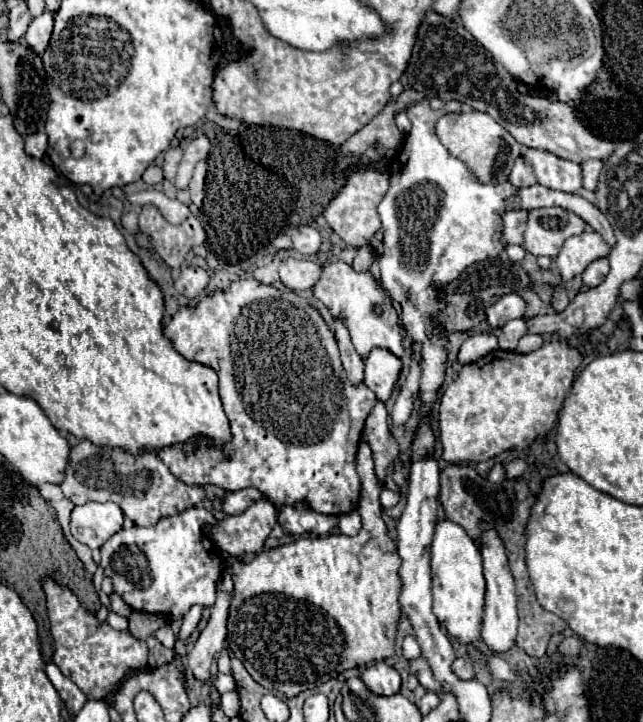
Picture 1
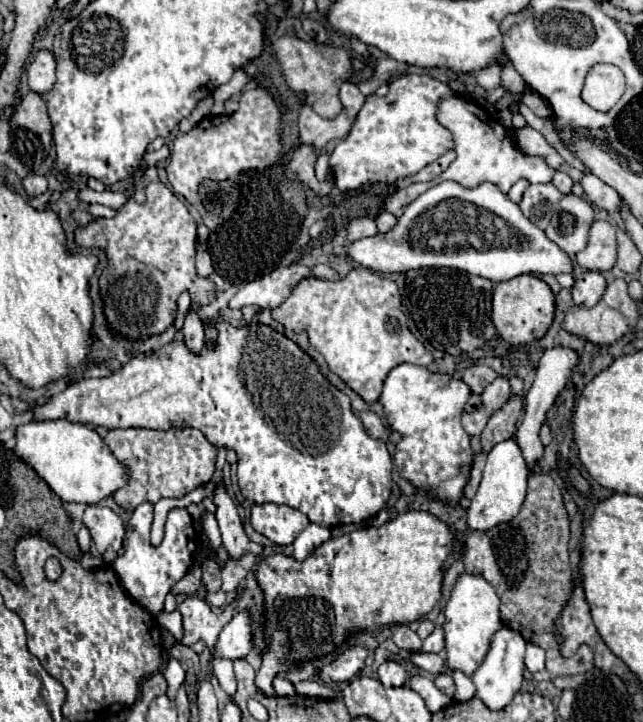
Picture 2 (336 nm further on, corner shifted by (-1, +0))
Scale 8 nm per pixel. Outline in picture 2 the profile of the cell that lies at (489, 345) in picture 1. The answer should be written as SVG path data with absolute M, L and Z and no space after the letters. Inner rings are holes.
M353 268L339 282L315 276L303 278L291 296L271 316L295 334L307 332L309 344L319 350L329 366L349 388L353 388L367 404L381 396L385 376L399 364L411 362L427 366L433 356L409 332L408 316L402 311L397 284L367 268Z

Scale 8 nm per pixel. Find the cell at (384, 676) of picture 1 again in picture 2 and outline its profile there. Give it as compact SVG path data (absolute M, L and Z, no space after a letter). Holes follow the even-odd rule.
M395 660L383 662L379 666L377 674L379 674L379 680L383 686L403 686L407 682L407 670Z

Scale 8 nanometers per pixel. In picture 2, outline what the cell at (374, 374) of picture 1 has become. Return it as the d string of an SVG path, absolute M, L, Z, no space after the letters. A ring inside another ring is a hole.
M399 364L393 368L383 382L381 394L387 424L401 434L393 456L399 474L453 508L459 506L473 460L471 436L461 424L461 414L469 396L471 390L463 380L415 364Z

